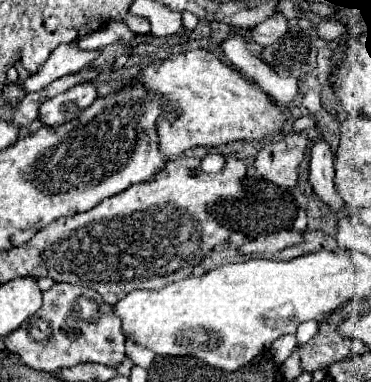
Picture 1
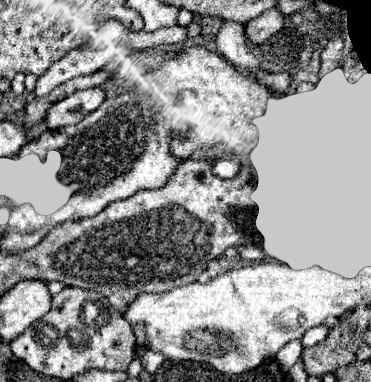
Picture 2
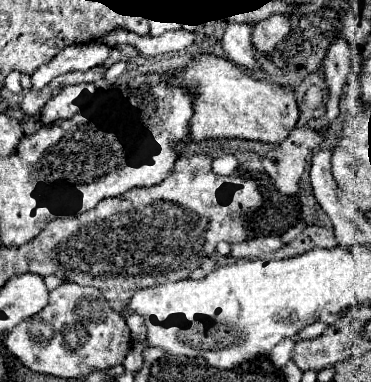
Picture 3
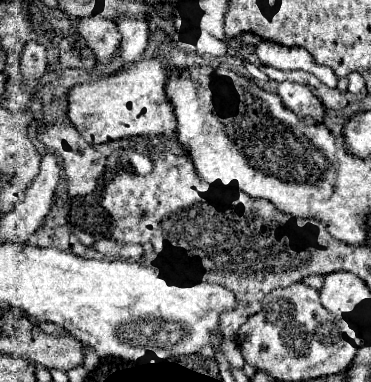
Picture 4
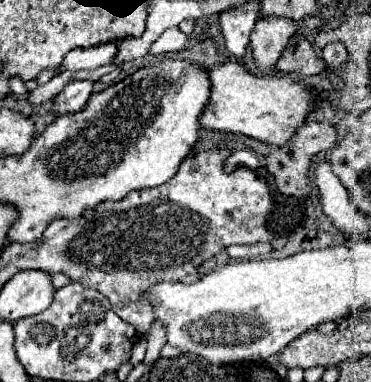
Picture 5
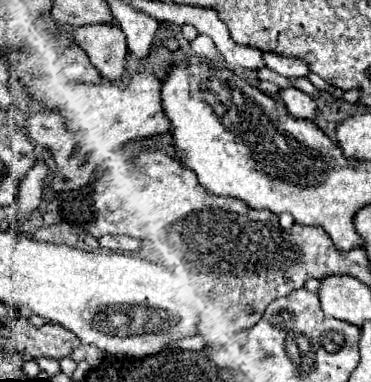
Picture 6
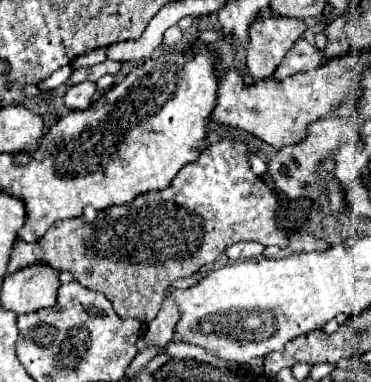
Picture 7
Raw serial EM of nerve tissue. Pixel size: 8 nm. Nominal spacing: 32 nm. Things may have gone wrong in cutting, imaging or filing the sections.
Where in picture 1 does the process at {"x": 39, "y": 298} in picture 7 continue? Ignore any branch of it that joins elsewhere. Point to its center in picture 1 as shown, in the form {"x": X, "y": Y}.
{"x": 14, "y": 302}

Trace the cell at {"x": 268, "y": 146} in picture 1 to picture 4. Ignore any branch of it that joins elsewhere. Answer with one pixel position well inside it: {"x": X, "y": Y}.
{"x": 83, "y": 164}

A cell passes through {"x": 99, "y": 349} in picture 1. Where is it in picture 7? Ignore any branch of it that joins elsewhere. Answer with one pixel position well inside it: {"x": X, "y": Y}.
{"x": 81, "y": 340}

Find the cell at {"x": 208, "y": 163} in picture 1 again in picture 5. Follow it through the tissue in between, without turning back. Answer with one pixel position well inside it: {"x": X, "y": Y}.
{"x": 240, "y": 158}

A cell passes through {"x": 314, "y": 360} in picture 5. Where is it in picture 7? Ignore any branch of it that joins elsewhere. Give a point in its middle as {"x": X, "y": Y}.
{"x": 357, "y": 336}

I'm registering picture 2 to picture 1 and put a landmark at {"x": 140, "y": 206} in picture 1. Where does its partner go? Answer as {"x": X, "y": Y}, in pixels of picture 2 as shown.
{"x": 146, "y": 210}

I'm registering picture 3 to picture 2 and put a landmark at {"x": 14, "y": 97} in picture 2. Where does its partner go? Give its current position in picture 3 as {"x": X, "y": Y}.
{"x": 8, "y": 93}

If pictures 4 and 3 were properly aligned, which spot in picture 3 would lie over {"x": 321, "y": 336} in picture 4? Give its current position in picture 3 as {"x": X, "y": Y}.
{"x": 49, "y": 336}

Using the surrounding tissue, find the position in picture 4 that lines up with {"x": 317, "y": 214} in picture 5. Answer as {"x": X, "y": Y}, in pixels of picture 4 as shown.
{"x": 53, "y": 214}

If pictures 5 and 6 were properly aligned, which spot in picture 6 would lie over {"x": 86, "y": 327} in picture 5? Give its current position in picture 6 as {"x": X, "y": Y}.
{"x": 289, "y": 334}

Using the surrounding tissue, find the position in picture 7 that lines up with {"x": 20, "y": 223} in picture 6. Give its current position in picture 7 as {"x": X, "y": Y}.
{"x": 345, "y": 230}

